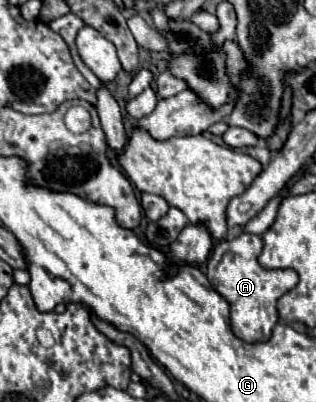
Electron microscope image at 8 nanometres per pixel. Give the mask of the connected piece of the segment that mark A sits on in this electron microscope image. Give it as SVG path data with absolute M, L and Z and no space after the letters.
M240 233L238 237L220 241L214 247L208 259L208 271L206 271L206 277L212 283L212 289L220 297L224 297L230 305L234 335L246 343L260 343L270 339L272 329L278 323L276 303L284 293L288 293L298 283L298 275L292 269L268 271L260 267L258 263L260 251L262 251L262 239L258 235Z

